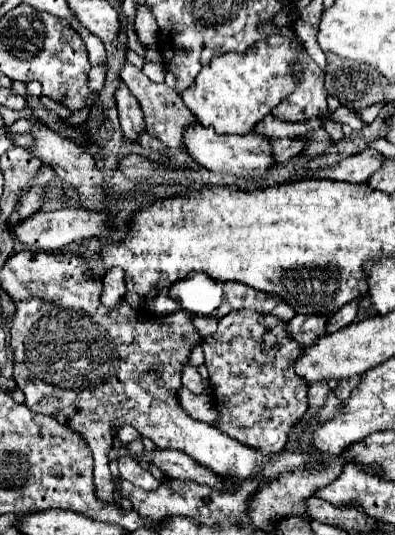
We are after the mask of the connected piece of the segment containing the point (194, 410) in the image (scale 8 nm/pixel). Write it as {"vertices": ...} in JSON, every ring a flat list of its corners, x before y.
{"vertices":[[180,386,178,390,178,402,182,404,182,410,190,414,194,420,214,424,218,420,218,408,214,406,214,400,208,394,192,394,186,386]]}

